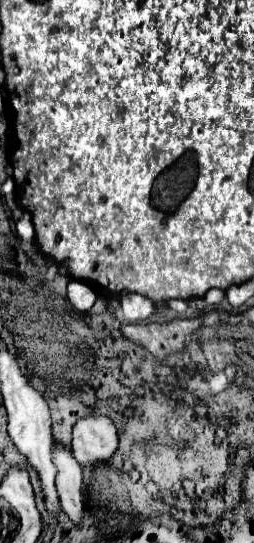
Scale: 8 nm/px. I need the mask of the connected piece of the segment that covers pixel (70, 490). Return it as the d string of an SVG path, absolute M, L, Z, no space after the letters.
M53 442L53 462L57 466L57 480L55 482L57 482L61 508L67 512L71 522L79 524L81 512L83 512L81 466L73 458L73 452L59 442Z

